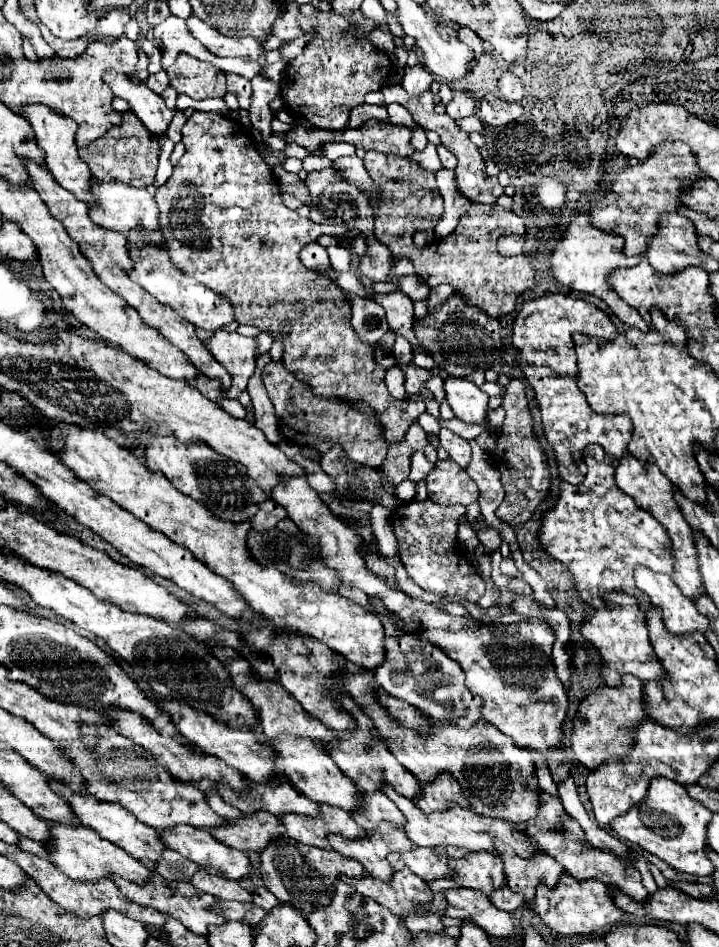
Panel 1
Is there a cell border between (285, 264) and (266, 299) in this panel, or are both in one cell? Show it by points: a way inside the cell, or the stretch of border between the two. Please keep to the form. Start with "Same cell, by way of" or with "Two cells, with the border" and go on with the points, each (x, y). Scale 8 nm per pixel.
Same cell, by way of (269, 277)

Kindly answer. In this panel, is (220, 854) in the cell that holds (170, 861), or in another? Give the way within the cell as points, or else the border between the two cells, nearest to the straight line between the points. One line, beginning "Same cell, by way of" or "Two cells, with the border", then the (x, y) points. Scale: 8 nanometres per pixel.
Two cells, with the border (167, 848), (182, 854), (187, 860), (191, 860), (191, 862), (199, 865), (200, 869)

